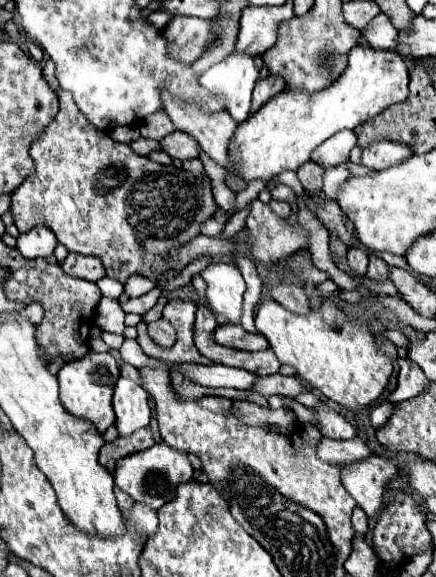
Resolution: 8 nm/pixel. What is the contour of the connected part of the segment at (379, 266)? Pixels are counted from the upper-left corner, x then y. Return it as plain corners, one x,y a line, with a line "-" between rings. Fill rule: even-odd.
365,249
365,253
367,253
369,257
369,266
366,272
366,276
375,281
386,280
387,271
389,271
387,263
385,263
381,257
377,257
375,253
371,253
369,249

